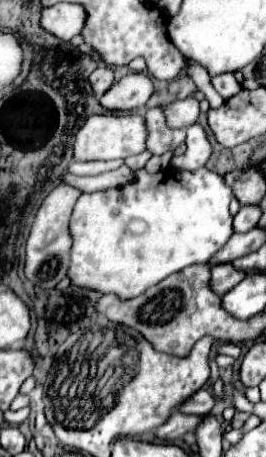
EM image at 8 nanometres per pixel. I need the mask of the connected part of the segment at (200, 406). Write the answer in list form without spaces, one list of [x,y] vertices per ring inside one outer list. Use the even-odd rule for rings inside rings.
[[[198,390],[198,392],[194,392],[194,396],[190,396],[190,400],[186,400],[186,404],[180,404],[176,410],[182,414],[204,416],[212,410],[214,404],[216,404],[216,400],[212,394],[208,394],[206,390]]]

